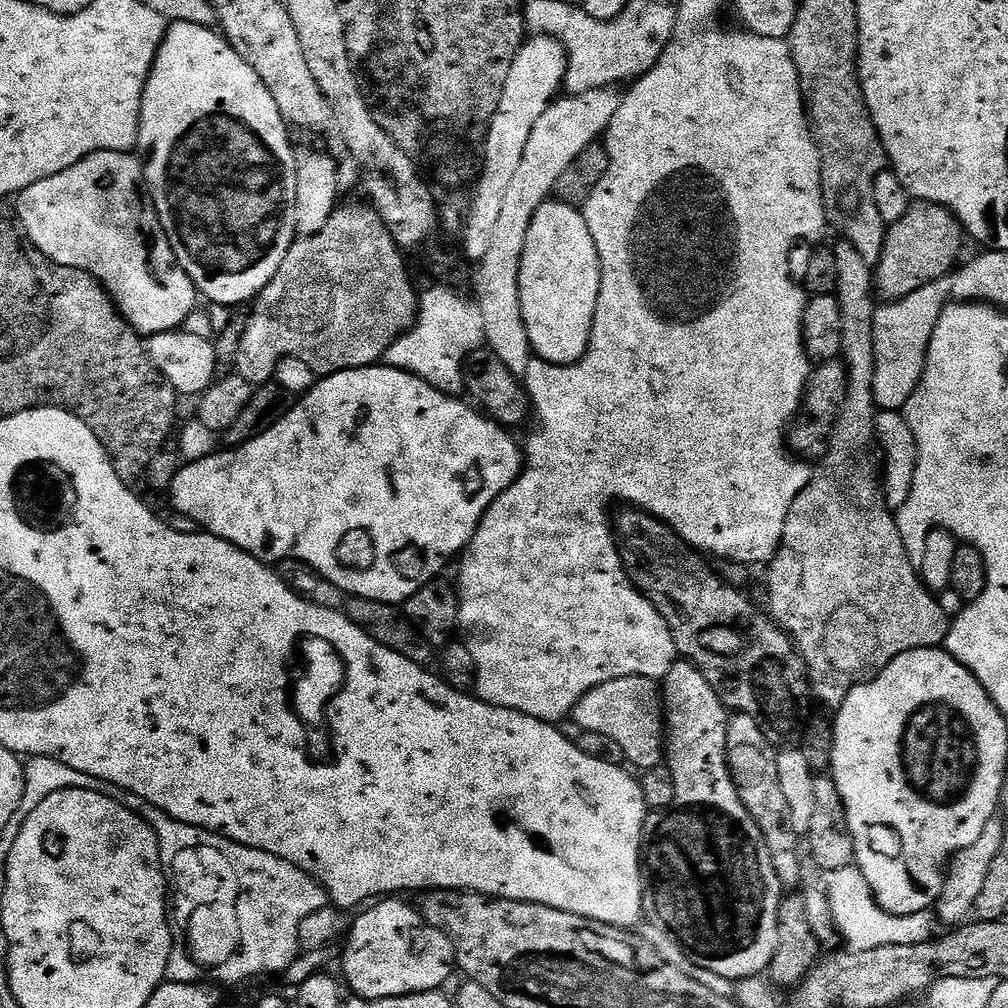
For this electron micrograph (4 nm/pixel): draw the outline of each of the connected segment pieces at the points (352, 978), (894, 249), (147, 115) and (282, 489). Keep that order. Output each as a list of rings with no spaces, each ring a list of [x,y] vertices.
[[[384,898],[371,906],[365,907],[359,913],[356,921],[351,921],[350,931],[347,933],[348,949],[344,952],[345,985],[353,988],[355,995],[362,1000],[385,1000],[399,996],[413,996],[419,992],[435,992],[443,989],[444,983],[451,978],[456,968],[456,955],[452,949],[450,938],[434,926],[430,926],[422,919],[419,911],[408,904],[403,904],[400,898]]]
[[[925,200],[913,203],[906,210],[904,217],[891,224],[884,233],[882,254],[879,262],[874,265],[874,288],[879,299],[884,302],[901,300],[906,298],[906,294],[914,294],[914,290],[922,290],[922,286],[948,275],[961,259],[960,247],[963,246],[964,240],[966,241],[966,233],[950,209]]]
[[[190,22],[169,23],[160,49],[156,51],[156,60],[148,75],[144,87],[144,97],[140,107],[140,139],[138,152],[144,165],[144,184],[150,203],[156,209],[162,222],[162,230],[166,230],[166,238],[170,238],[170,246],[186,274],[194,282],[197,293],[216,304],[244,304],[255,301],[260,291],[278,274],[278,266],[282,266],[282,258],[290,250],[296,234],[296,162],[297,153],[292,153],[292,144],[288,141],[289,125],[284,115],[278,110],[278,102],[274,102],[274,94],[266,90],[262,78],[254,74],[254,70],[241,56],[235,52],[219,31],[203,28]]]
[[[373,366],[370,368],[355,368],[354,370],[342,370],[333,376],[325,376],[317,379],[316,385],[311,388],[309,392],[305,392],[303,396],[299,397],[293,403],[292,407],[288,409],[282,419],[274,426],[270,426],[270,430],[266,430],[262,434],[258,434],[258,438],[254,438],[250,442],[241,444],[239,448],[228,448],[227,450],[217,450],[212,455],[202,458],[201,460],[193,460],[185,463],[180,469],[176,471],[176,477],[172,483],[172,491],[170,493],[170,504],[173,504],[175,511],[190,518],[203,531],[207,532],[209,536],[217,536],[226,542],[230,542],[238,550],[242,550],[246,554],[250,554],[255,560],[263,560],[265,564],[272,566],[277,562],[299,562],[306,567],[311,568],[313,572],[317,572],[322,578],[326,578],[330,582],[334,582],[334,586],[338,586],[340,591],[347,594],[349,597],[357,596],[358,598],[366,598],[373,600],[379,604],[394,604],[397,606],[403,605],[404,601],[409,600],[410,597],[419,590],[422,586],[433,583],[437,579],[436,576],[448,563],[455,561],[457,557],[463,553],[467,548],[468,543],[474,538],[474,534],[478,530],[478,526],[482,522],[482,518],[486,514],[489,506],[501,496],[507,488],[520,477],[520,470],[522,467],[522,448],[516,440],[512,437],[513,433],[505,428],[503,424],[497,424],[495,420],[484,415],[483,411],[477,410],[471,403],[463,404],[462,401],[455,398],[446,392],[439,392],[435,384],[418,378],[413,372],[404,372],[401,368],[390,368],[387,366]]]

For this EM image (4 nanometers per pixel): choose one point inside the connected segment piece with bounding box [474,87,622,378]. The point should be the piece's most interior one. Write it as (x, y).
(572, 123)

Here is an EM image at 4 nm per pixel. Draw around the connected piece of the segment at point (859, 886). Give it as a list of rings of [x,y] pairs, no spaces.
[[[843,868],[827,873],[823,877],[822,887],[828,895],[828,910],[832,914],[832,923],[839,939],[845,940],[853,952],[875,950],[882,946],[914,946],[927,944],[931,939],[933,913],[931,911],[910,914],[909,916],[892,916],[875,898],[872,888],[859,868]]]

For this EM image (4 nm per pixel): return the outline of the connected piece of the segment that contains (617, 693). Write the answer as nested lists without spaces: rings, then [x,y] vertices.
[[[627,676],[591,688],[574,706],[570,717],[580,732],[602,734],[622,746],[625,761],[633,769],[659,768],[666,760],[666,733],[662,688],[645,676]]]

